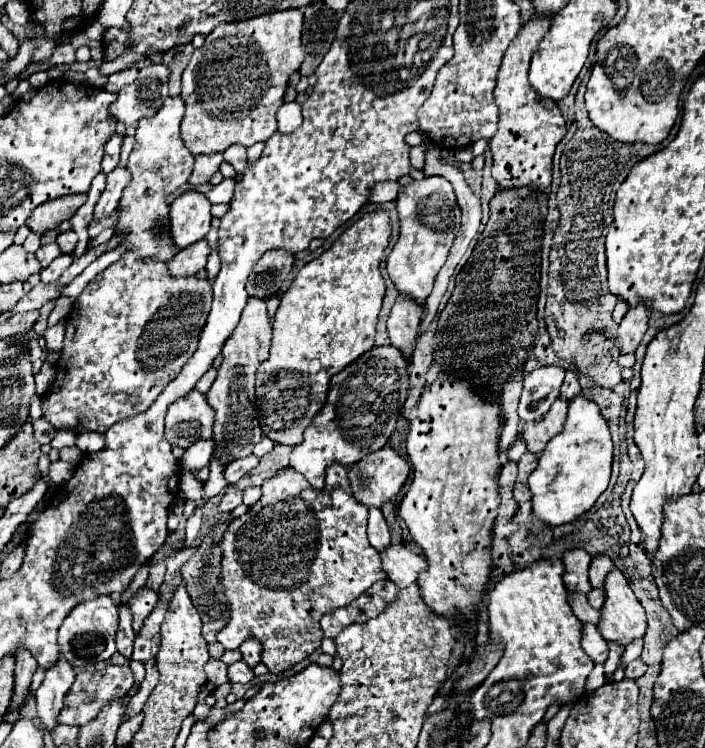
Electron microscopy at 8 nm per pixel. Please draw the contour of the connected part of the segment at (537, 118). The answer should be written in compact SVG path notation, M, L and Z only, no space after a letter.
M532 16L532 20L522 26L520 34L508 46L498 72L494 100L496 106L500 108L500 122L498 122L498 132L490 140L490 150L494 158L492 178L500 184L502 190L528 186L528 188L540 188L544 194L550 194L552 156L558 142L566 136L566 120L562 118L556 102L540 98L528 82L530 58L538 50L538 44L548 32L548 28L550 28L550 18Z

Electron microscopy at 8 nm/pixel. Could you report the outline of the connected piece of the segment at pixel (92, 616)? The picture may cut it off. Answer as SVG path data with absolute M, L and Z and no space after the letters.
M100 596L88 602L80 602L72 614L62 622L58 630L60 654L74 666L74 670L88 670L100 660L108 660L114 652L114 634L118 630L118 606L112 596Z

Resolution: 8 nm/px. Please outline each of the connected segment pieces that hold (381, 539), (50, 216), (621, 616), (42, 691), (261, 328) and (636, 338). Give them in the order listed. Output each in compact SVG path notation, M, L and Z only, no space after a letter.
M376 508L368 510L368 540L376 550L382 550L382 548L390 546L388 524L386 524L382 512L376 510Z
M74 194L74 196L68 196L68 198L56 198L56 200L50 200L50 202L44 202L44 206L36 208L26 226L36 232L36 234L46 234L48 230L54 230L58 228L62 222L70 220L74 216L74 212L86 202L86 194Z
M614 564L604 582L606 602L600 610L600 634L604 640L630 644L646 632L646 614L632 592L624 572Z
M60 656L58 662L46 670L46 678L42 686L36 690L34 700L36 700L36 710L38 710L38 720L46 732L54 732L58 726L58 714L62 710L62 702L66 692L70 690L74 682L74 670L72 666Z
M248 298L236 330L222 346L222 364L218 368L218 376L212 388L206 394L208 404L216 412L214 442L216 442L216 456L222 460L222 464L250 456L254 444L262 438L254 406L254 376L258 364L268 358L270 338L272 338L272 324L266 312L266 302L260 298L258 300Z
M644 304L634 306L626 312L618 326L618 336L616 336L616 346L620 352L636 352L646 328L648 328L648 308Z

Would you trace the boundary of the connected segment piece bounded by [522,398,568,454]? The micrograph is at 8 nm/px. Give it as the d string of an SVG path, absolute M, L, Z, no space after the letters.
M558 398L552 408L540 418L540 420L534 420L534 422L528 422L524 426L524 442L526 442L526 448L528 452L532 454L540 454L546 444L562 432L564 428L564 422L566 422L566 410L568 410L568 400L564 398Z

